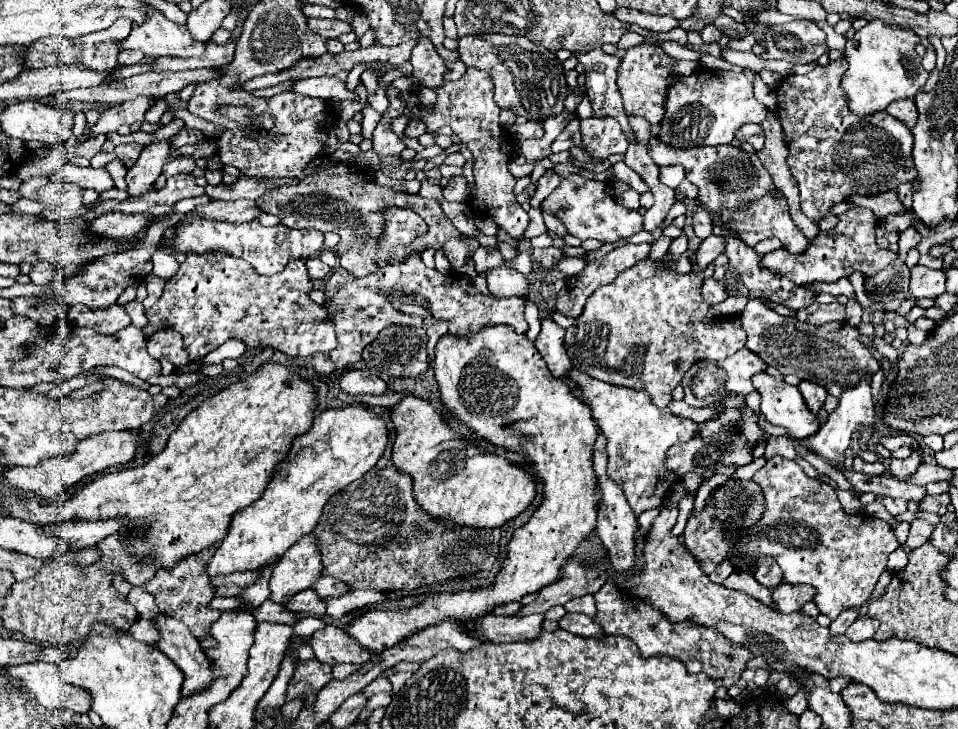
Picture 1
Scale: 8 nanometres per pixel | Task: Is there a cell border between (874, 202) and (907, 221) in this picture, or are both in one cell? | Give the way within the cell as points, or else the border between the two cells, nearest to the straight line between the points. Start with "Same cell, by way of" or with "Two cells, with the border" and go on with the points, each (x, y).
Two cells, with the border (881, 222), (885, 217), (887, 217), (890, 214), (904, 215), (908, 213)

